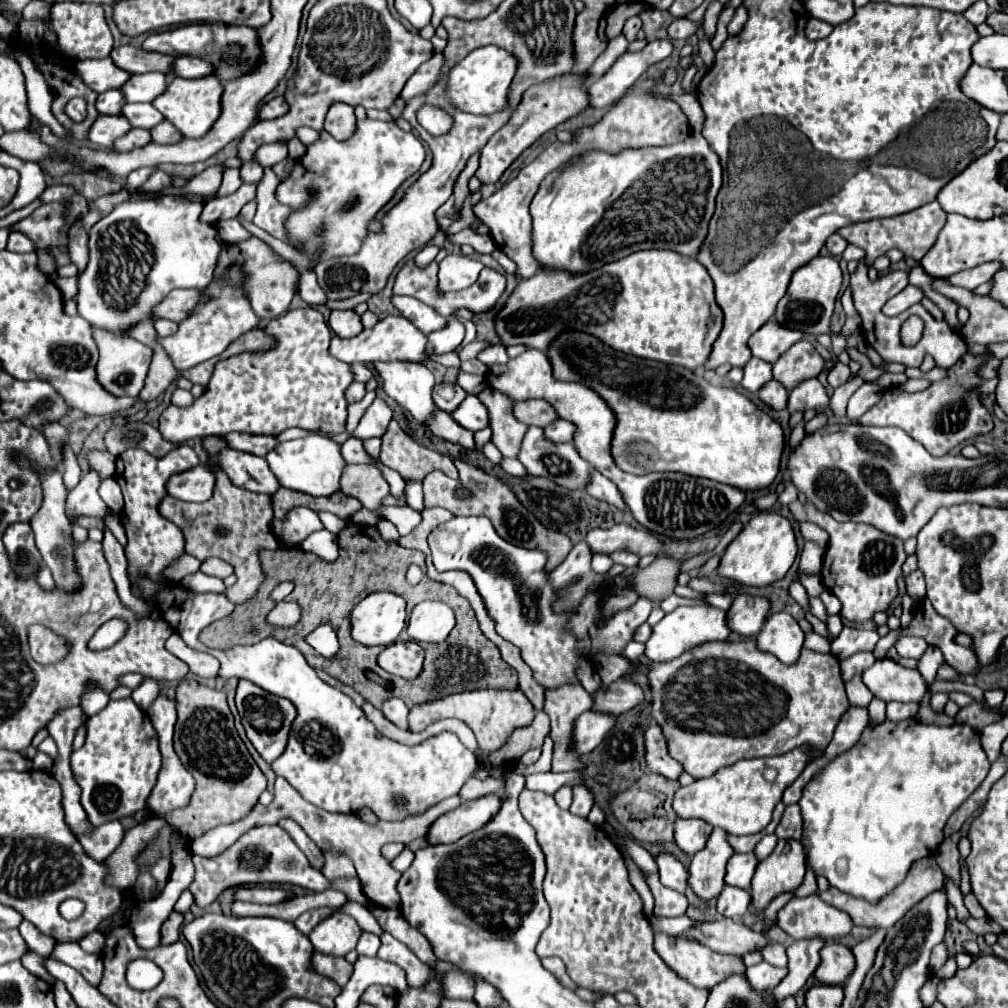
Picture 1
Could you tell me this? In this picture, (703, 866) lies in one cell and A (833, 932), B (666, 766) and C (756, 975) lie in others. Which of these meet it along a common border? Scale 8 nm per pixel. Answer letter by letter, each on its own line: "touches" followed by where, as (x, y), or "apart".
A: apart
B: apart
C: apart

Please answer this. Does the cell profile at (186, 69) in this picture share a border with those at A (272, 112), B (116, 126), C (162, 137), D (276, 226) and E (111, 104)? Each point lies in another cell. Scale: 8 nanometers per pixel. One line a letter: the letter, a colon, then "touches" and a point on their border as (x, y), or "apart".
A: apart
B: apart
C: apart
D: apart
E: apart

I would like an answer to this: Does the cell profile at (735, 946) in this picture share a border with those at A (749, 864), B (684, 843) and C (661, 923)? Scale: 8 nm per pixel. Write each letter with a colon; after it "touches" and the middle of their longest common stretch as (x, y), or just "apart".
A: apart
B: apart
C: touches (690, 928)

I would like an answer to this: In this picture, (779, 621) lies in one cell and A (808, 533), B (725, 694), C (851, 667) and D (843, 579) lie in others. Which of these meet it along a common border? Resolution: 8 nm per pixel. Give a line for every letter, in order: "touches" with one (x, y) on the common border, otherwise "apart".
A: apart
B: touches (775, 657)
C: apart
D: apart

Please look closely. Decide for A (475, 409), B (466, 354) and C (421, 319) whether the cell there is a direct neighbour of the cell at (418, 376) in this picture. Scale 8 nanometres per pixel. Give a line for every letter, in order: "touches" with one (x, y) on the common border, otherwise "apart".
A: apart
B: apart
C: apart

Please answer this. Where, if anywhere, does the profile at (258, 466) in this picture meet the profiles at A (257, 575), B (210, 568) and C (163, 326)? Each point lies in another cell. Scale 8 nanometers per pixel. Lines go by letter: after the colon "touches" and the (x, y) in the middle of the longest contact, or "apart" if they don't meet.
A: touches (236, 484)
B: apart
C: apart

